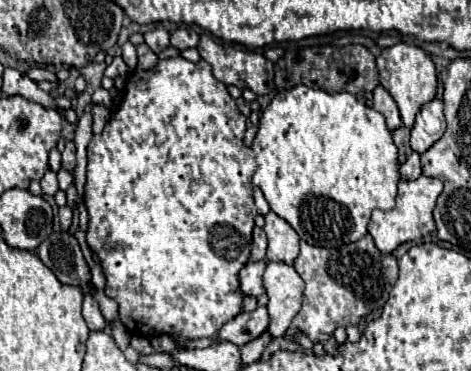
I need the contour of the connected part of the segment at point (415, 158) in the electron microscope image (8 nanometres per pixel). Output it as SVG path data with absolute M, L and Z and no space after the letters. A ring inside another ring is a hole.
M413 152L407 162L401 166L401 178L403 180L415 180L421 176L421 162L419 162L419 154Z

